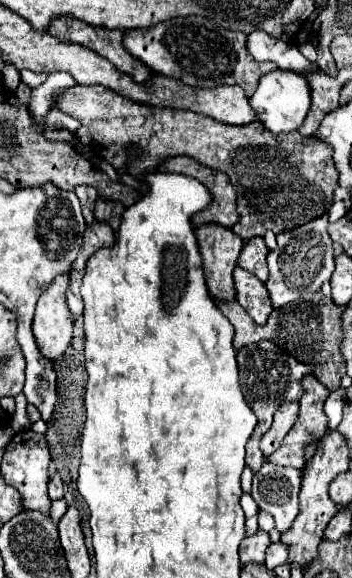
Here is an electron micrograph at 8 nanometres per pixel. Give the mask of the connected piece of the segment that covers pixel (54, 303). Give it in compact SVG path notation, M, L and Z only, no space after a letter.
M67 275L55 277L55 281L41 293L33 319L33 335L47 359L57 359L65 353L73 335L73 315L65 301Z

